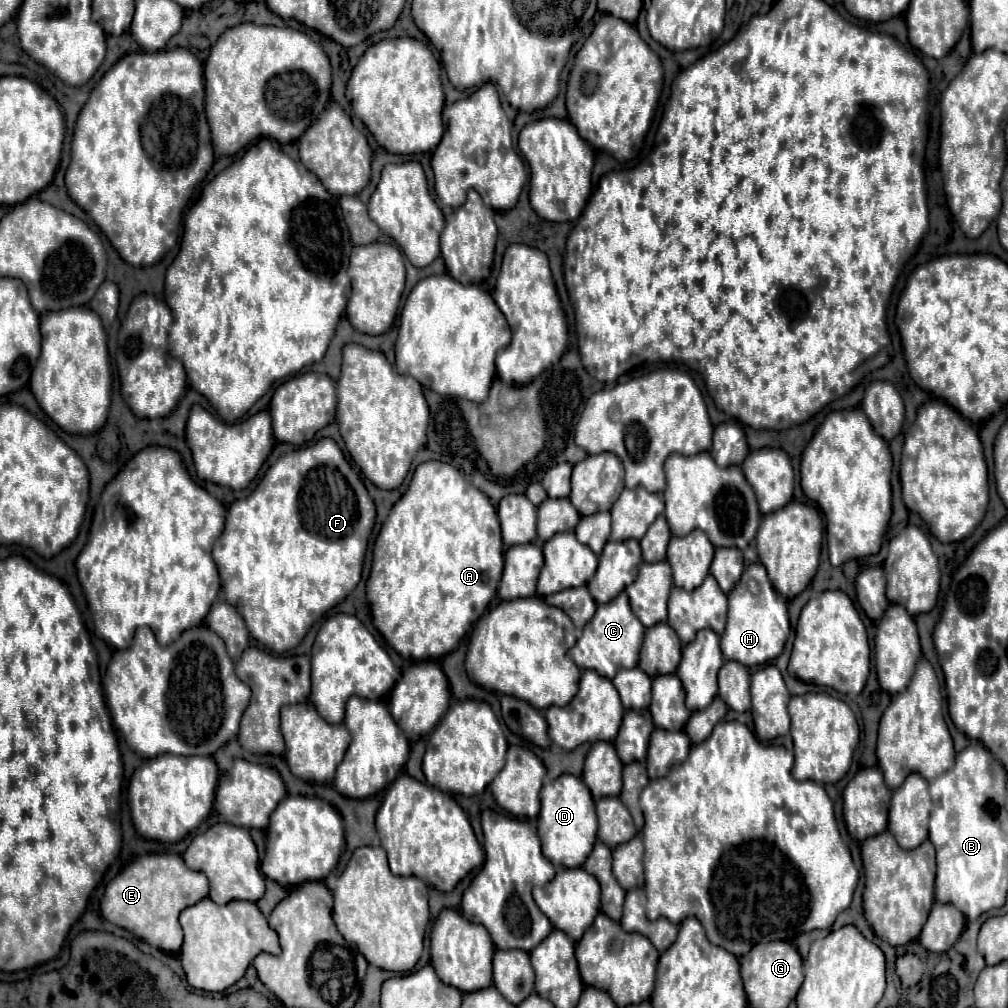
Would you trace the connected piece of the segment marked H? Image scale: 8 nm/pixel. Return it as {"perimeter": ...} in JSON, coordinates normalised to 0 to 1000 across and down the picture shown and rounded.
{"perimeter":[[[741,560],[735,575],[721,589],[721,593],[721,621],[715,631],[715,647],[719,655],[729,655],[737,661],[753,661],[771,653],[783,631],[783,609],[781,597],[773,591],[773,587],[769,587],[765,575],[761,575],[761,565],[757,560]]]}

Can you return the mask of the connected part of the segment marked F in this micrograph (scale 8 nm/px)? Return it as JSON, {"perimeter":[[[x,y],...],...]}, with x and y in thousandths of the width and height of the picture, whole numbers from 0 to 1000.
{"perimeter":[[[330,435],[281,450],[249,492],[227,502],[222,526],[211,542],[223,595],[237,603],[247,629],[267,645],[283,647],[293,643],[305,625],[354,581],[370,518],[372,500]]]}

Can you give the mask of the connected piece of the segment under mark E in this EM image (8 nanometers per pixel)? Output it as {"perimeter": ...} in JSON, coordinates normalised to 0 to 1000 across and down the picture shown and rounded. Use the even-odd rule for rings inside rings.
{"perimeter":[[[146,847],[136,851],[106,877],[98,899],[102,911],[114,919],[132,925],[136,931],[154,940],[164,944],[178,944],[182,937],[178,905],[201,893],[205,885],[205,869],[186,861],[178,847]]]}

